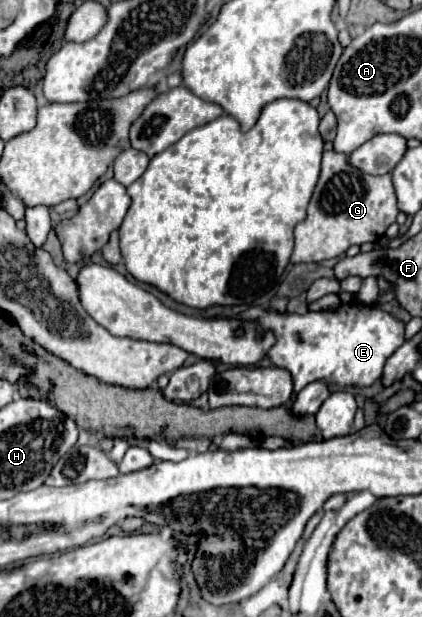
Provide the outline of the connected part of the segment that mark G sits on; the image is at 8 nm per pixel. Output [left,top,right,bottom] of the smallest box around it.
[291,152,399,262]

